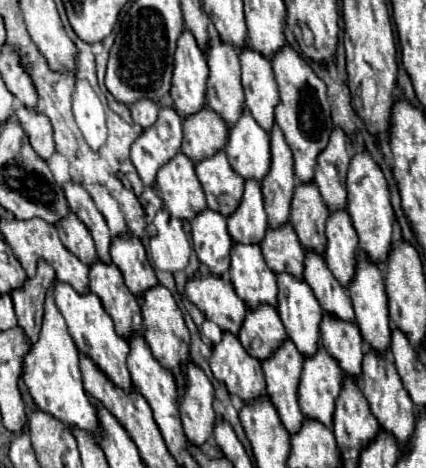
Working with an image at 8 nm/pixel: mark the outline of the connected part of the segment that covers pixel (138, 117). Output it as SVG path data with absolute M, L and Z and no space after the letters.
M140 99L138 103L134 103L134 107L130 107L130 113L132 113L134 123L138 123L140 127L146 129L156 121L158 105L150 103L150 99Z

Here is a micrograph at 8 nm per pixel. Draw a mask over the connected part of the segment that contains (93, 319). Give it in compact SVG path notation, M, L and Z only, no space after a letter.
M56 283L54 299L56 299L58 311L62 313L68 325L68 333L74 339L78 351L82 355L90 355L90 359L98 363L98 369L110 375L110 381L116 387L122 387L122 391L134 391L134 383L130 383L130 371L126 371L126 351L130 351L130 347L126 347L126 341L116 335L114 323L110 315L104 311L100 299L94 293L78 295L68 283Z

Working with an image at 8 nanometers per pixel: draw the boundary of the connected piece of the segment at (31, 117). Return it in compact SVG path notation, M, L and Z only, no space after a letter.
M18 107L14 115L20 121L22 129L26 131L30 145L34 147L38 157L42 157L44 161L50 159L54 153L54 139L52 139L52 125L50 125L48 117L40 115L36 111L30 111L26 107Z

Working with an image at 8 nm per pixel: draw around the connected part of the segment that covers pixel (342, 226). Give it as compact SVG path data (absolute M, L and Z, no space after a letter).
M346 209L332 211L326 219L326 263L334 277L348 285L354 267L356 267L356 251L358 251L358 235L354 231L352 219Z

